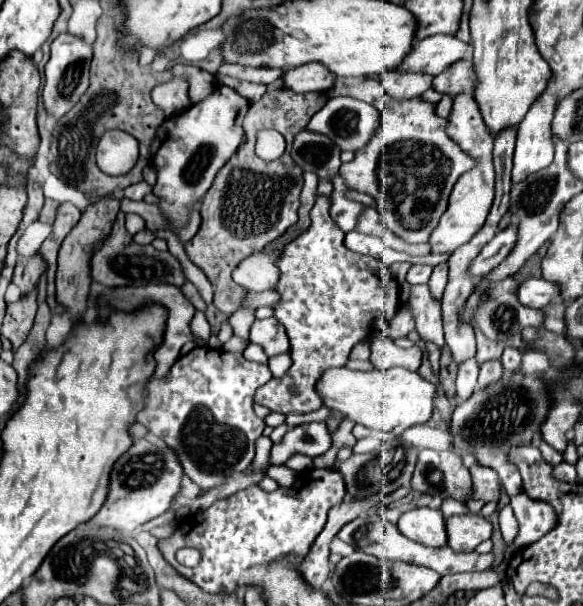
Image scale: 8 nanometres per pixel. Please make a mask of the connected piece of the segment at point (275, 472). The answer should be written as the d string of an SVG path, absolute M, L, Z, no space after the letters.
M271 465L267 469L267 477L275 479L281 487L291 487L293 481L295 481L295 477L297 477L297 473L293 469L285 467L285 465Z

